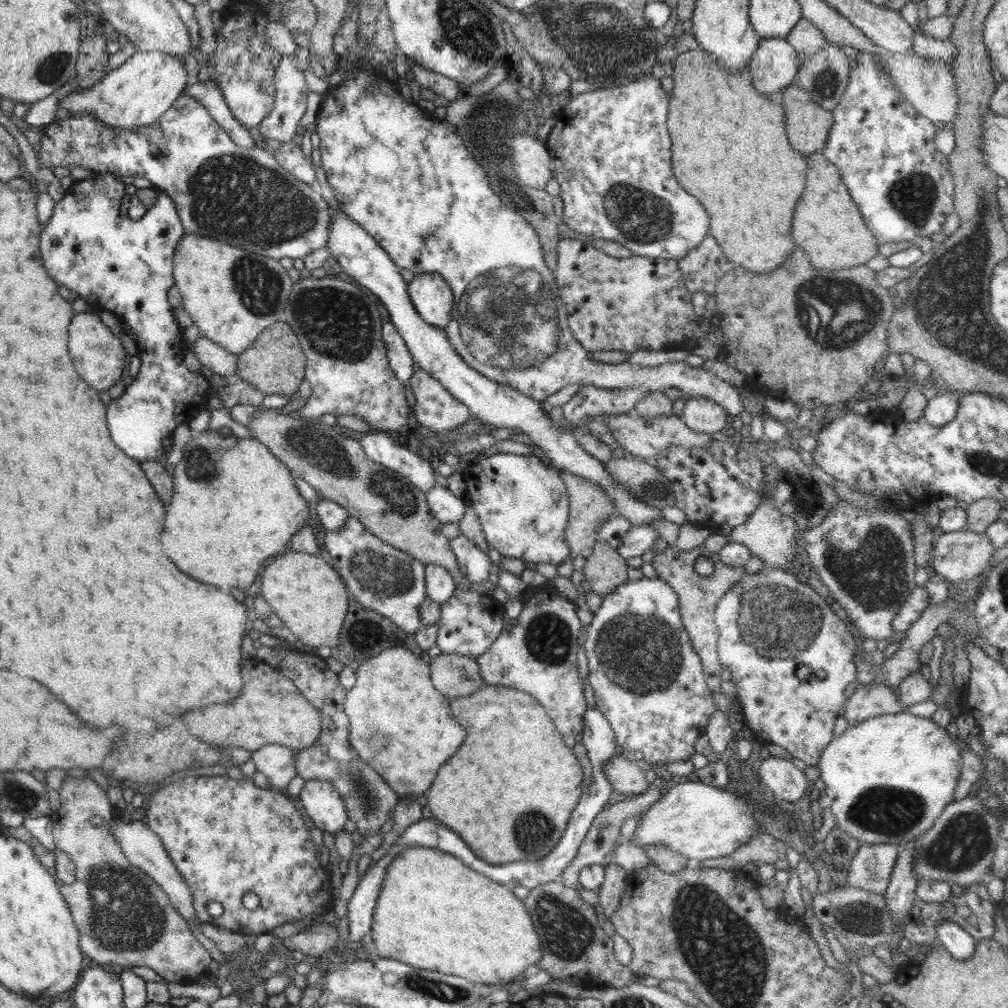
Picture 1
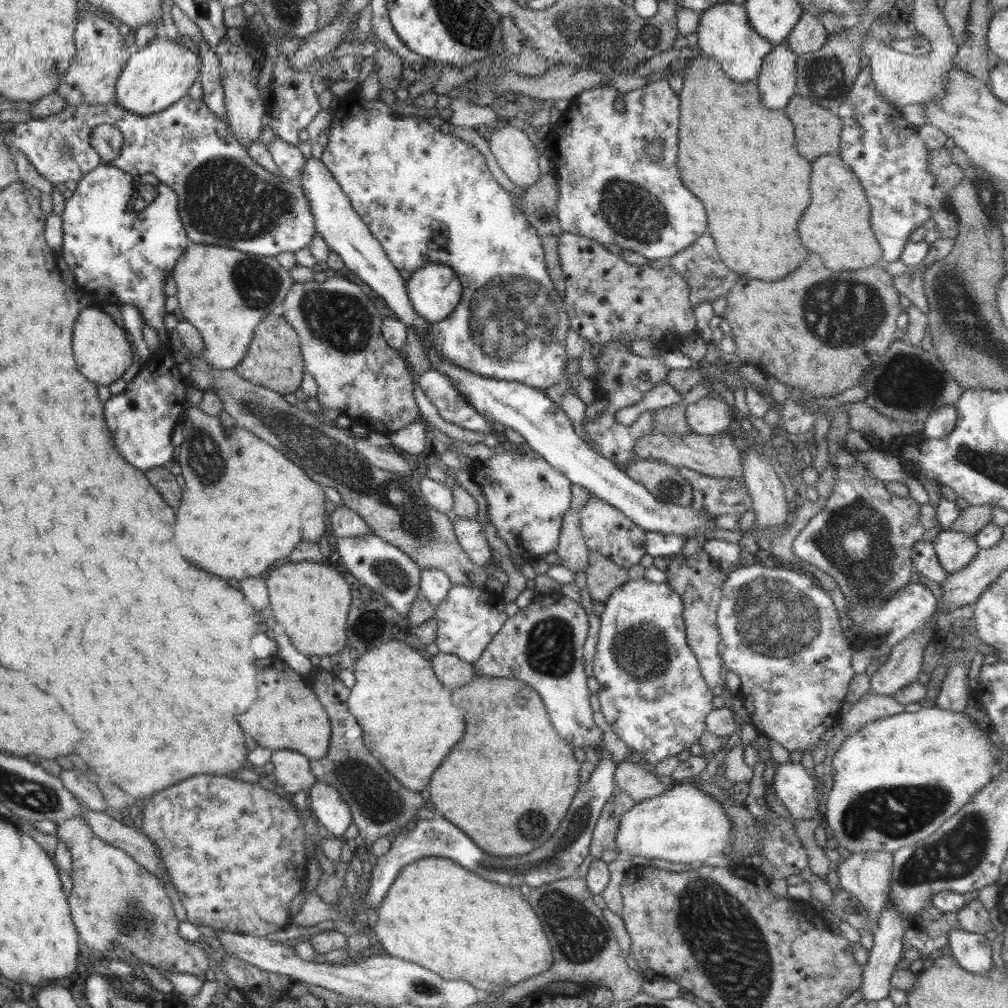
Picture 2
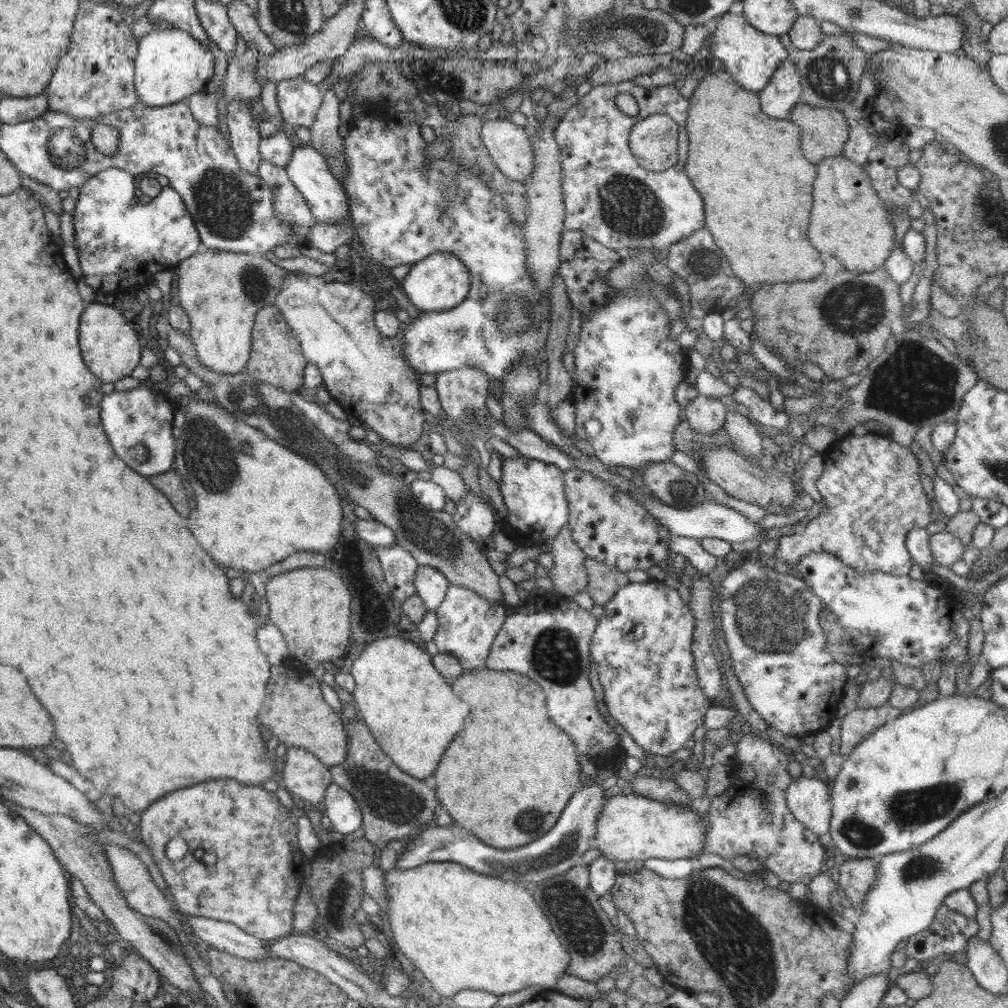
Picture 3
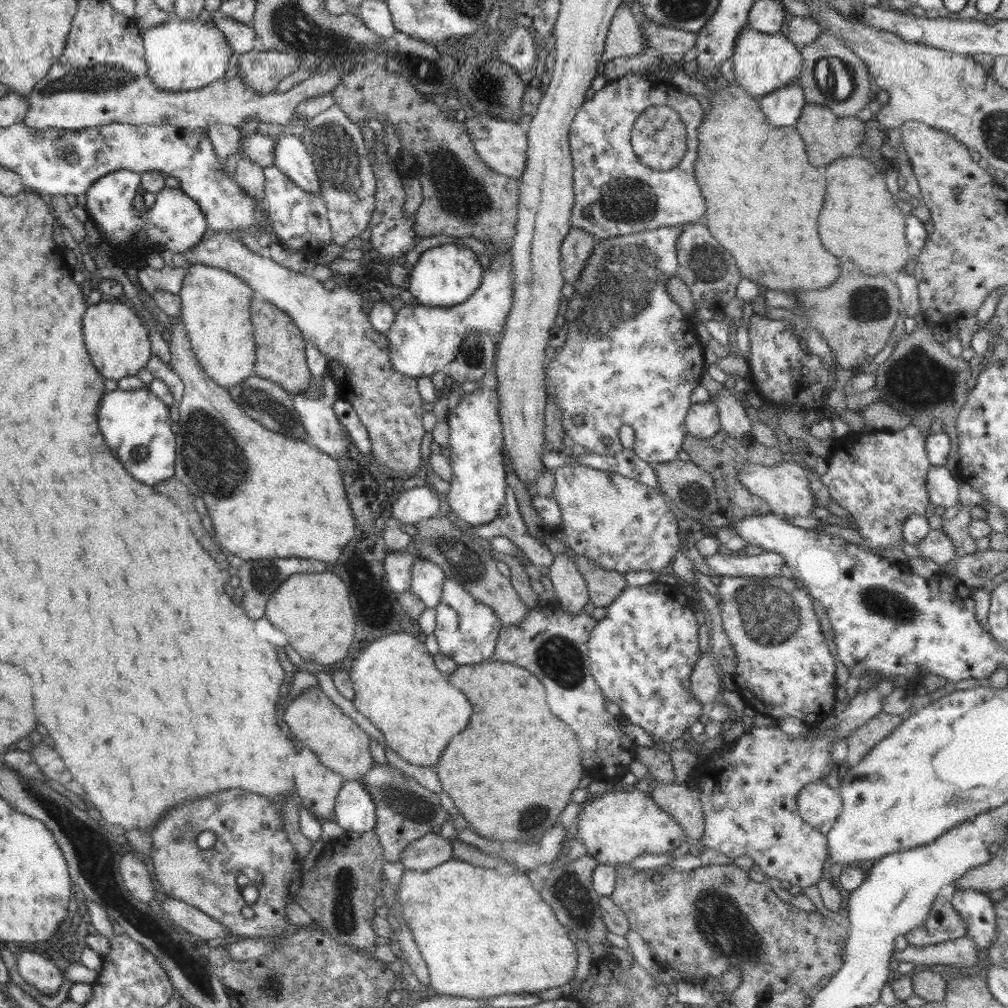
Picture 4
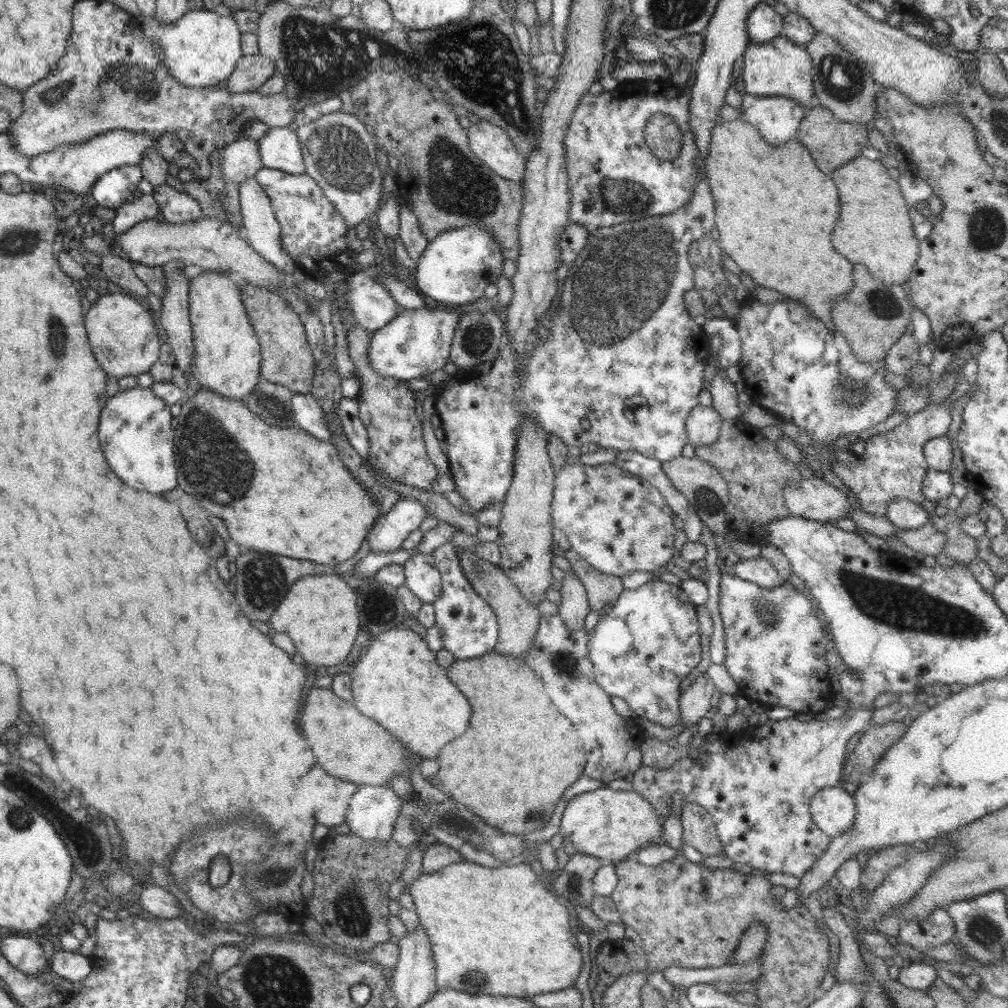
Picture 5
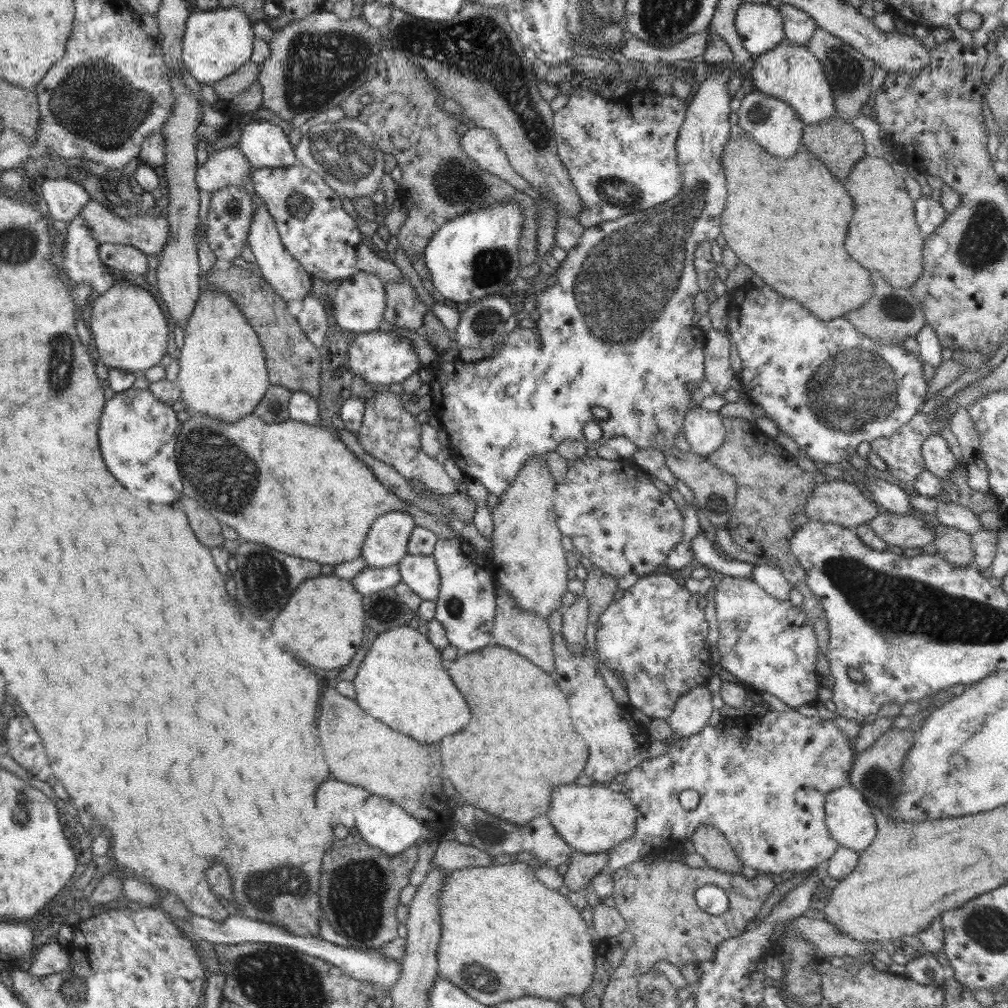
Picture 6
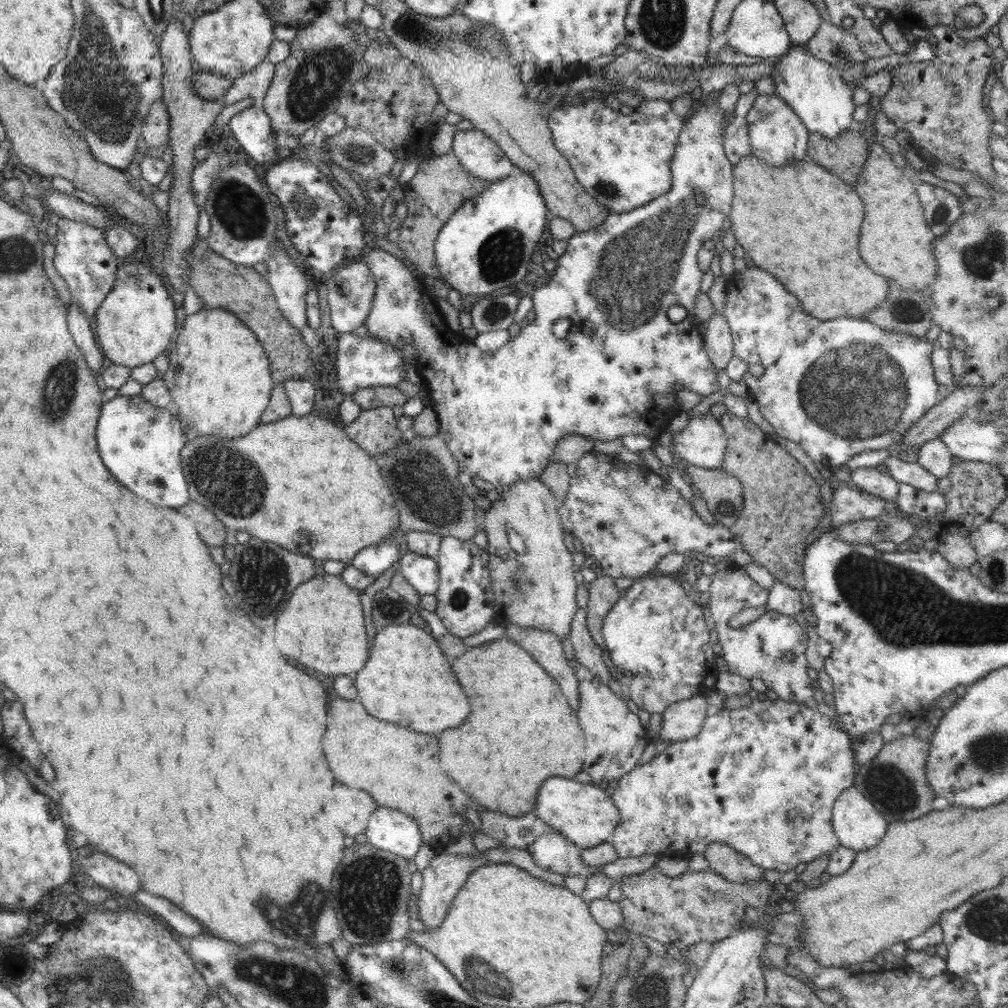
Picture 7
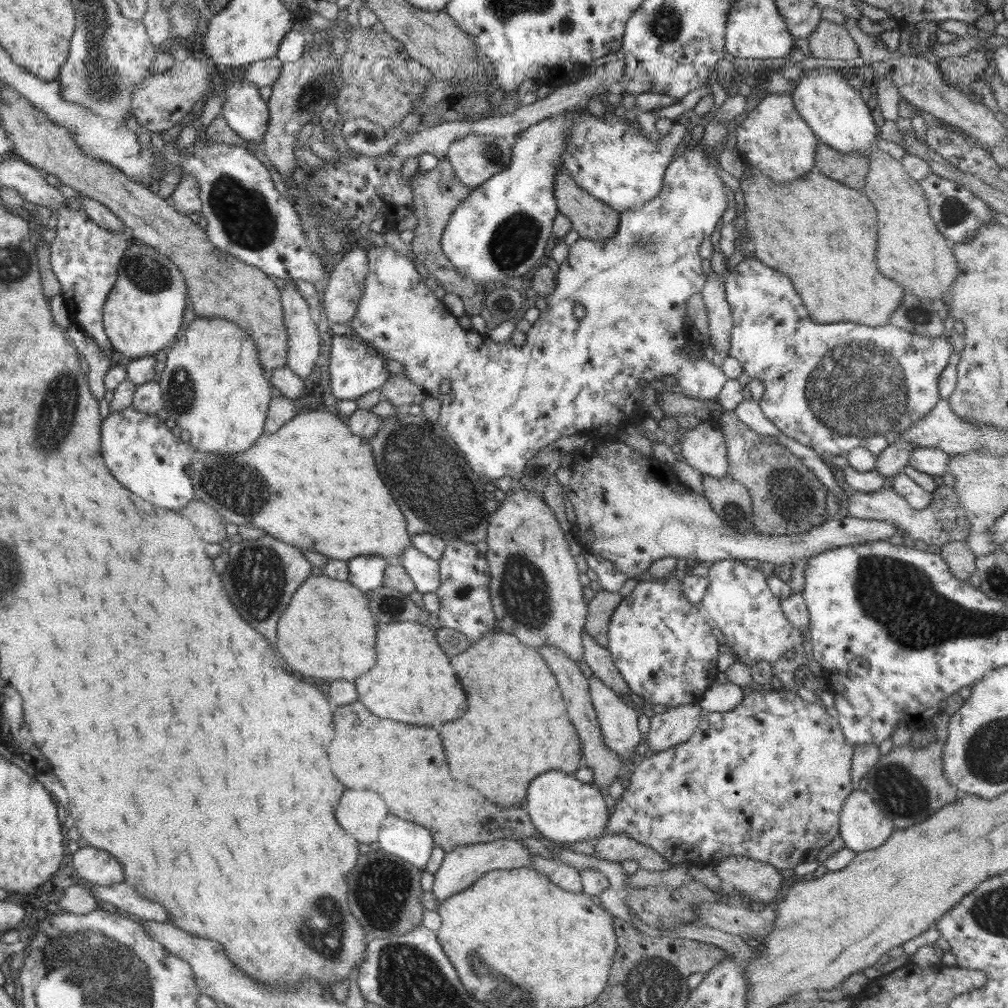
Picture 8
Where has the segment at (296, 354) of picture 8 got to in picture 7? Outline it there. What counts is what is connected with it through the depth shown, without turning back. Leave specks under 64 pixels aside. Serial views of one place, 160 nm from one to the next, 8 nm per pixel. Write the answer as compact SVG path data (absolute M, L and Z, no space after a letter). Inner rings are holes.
M278 251L265 260L269 282L280 312L298 332L309 328L306 318L306 295L311 280L306 271L292 262L286 251Z

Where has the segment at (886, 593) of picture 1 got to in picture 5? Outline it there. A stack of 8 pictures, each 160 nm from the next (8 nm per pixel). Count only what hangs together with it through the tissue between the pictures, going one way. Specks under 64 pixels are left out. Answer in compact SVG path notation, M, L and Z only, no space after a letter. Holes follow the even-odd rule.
M951 396L942 404L928 405L921 412L908 417L900 426L868 437L865 454L859 456L856 462L832 463L831 469L834 474L850 490L852 498L860 503L862 511L874 516L886 517L886 508L895 498L906 498L921 505L922 500L925 499L922 481L929 469L923 447L931 439L946 435L952 422L953 408L954 402ZM763 557L751 558L748 560L740 559L734 564L734 574L749 580L754 584L758 584L764 588L774 588L775 586L784 584L776 569Z

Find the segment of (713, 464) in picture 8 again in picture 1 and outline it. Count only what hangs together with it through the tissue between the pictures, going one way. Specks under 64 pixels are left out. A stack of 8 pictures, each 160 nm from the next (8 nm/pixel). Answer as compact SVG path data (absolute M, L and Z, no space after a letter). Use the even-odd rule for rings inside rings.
M691 398L685 404L680 418L694 432L711 435L725 427L728 414L714 400Z

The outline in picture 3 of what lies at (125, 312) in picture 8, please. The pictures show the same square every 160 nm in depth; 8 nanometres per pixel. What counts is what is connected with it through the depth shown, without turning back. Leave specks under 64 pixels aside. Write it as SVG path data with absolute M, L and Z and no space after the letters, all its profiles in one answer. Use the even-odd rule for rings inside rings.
M94 302L87 305L80 320L80 352L84 358L84 364L102 383L116 383L118 380L130 377L131 372L138 366L143 349L141 333L134 319L120 311L116 305L106 305Z

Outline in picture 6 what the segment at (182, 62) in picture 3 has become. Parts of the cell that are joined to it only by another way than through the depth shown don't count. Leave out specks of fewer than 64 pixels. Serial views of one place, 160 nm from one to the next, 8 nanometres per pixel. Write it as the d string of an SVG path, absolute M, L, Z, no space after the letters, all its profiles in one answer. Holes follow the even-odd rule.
M238 7L189 13L182 38L182 60L187 73L201 85L212 85L230 76L242 64L250 61L256 42L252 25L246 13Z

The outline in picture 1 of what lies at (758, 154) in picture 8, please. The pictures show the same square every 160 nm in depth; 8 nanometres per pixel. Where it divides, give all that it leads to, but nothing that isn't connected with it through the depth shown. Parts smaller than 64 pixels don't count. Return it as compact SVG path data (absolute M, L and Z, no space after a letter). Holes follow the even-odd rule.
M763 38L758 47L748 64L753 87L770 98L779 97L782 90L795 84L794 76L798 73L797 60L800 54L785 39Z

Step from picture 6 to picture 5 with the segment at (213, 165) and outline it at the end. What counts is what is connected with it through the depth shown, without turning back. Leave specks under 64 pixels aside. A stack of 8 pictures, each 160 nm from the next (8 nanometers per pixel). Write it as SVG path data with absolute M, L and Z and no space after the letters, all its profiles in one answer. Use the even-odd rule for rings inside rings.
M238 138L224 146L223 158L221 158L224 182L240 184L254 177L262 167L257 141Z

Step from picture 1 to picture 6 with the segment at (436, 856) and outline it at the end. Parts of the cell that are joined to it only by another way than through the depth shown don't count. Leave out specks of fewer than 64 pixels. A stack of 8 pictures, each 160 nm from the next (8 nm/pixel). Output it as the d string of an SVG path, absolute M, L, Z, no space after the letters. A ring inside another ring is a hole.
M498 860L492 866L478 866L462 868L454 870L450 876L446 878L442 890L440 890L440 919L441 919L441 938L437 948L437 967L439 975L445 977L452 984L457 985L467 996L474 1001L480 1002L486 1006L500 1004L500 1002L510 1002L518 998L544 998L554 1001L562 1000L566 996L581 997L592 984L596 965L595 962L599 958L599 950L592 946L592 941L596 940L596 936L592 929L589 929L582 916L571 904L571 897L562 896L558 890L550 890L542 882L536 878L535 870L528 864L515 864L510 860Z

